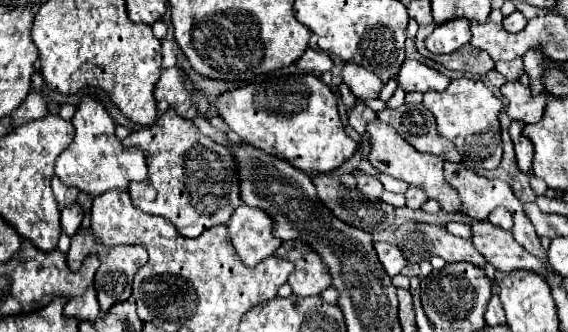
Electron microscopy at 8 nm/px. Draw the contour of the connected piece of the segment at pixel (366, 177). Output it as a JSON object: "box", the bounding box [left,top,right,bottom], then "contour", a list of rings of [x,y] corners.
{"box":[352,168,382,198],"contour":[[[358,168],[352,170],[352,176],[356,178],[356,188],[358,188],[358,192],[362,196],[366,196],[366,198],[378,198],[382,194],[382,184],[380,184],[378,178],[374,178],[374,176],[358,170]]]}

